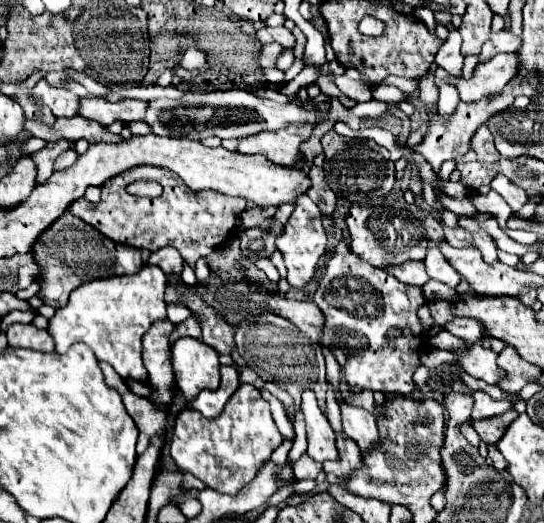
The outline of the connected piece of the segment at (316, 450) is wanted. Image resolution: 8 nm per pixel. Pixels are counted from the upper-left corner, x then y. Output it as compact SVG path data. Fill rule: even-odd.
M305 390L301 394L301 412L307 430L307 454L317 462L337 460L339 452L335 448L335 432L321 412L313 390Z

